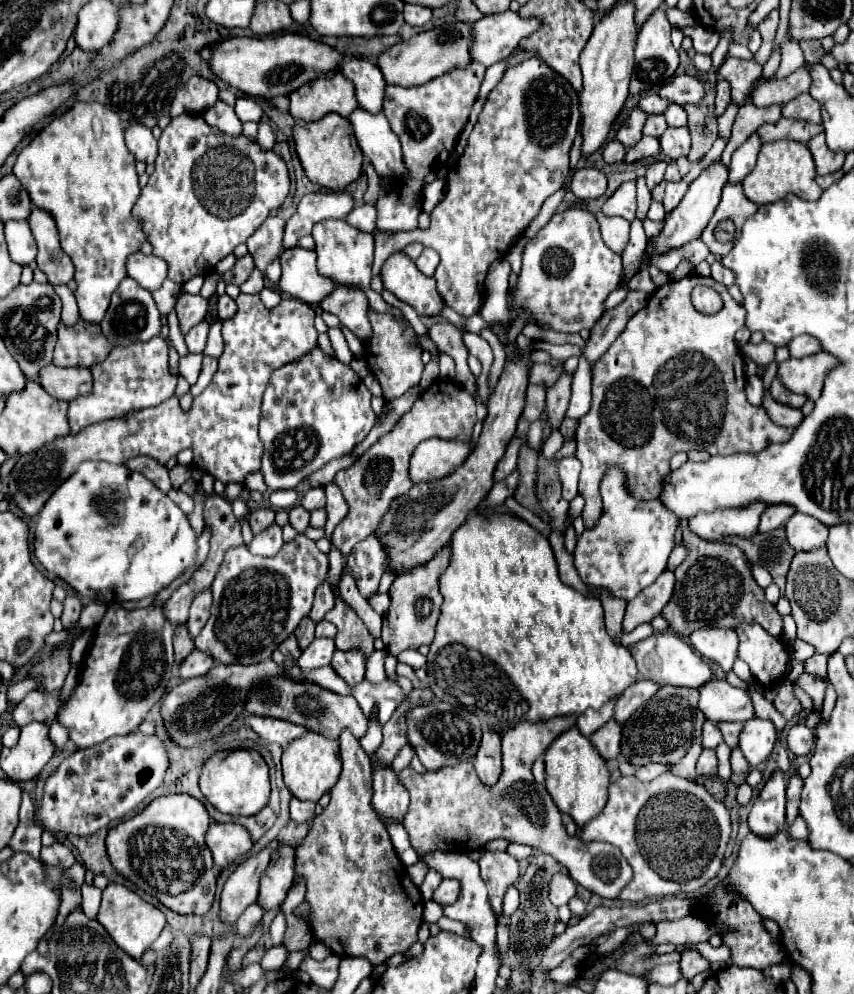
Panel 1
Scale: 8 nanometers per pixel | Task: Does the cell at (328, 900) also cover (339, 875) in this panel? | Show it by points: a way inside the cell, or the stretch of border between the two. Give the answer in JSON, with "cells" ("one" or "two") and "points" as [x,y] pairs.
{"cells":"one","points":[[340,888]]}

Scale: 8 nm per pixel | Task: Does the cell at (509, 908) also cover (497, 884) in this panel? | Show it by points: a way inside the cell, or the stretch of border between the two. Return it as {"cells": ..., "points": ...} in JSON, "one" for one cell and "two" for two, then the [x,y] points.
{"cells":"two","points":[[500,916],[503,906],[503,899],[506,895],[507,889],[510,886],[515,885]]}

